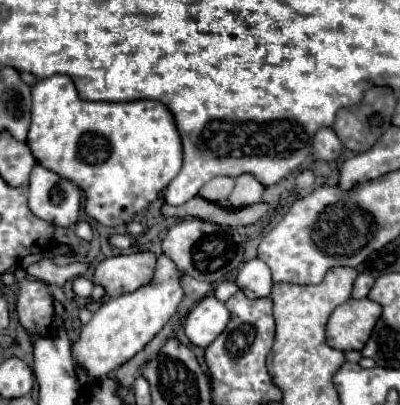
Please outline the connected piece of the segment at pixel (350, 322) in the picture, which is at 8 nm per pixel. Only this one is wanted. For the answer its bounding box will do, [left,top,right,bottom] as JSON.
[326,298,382,350]

